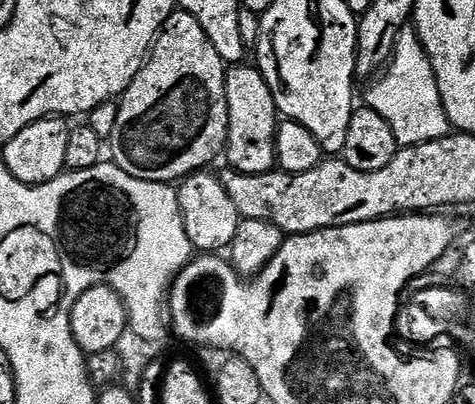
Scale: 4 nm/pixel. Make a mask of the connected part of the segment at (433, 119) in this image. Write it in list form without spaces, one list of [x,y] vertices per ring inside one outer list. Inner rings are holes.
[[[407,25],[400,29],[389,64],[374,85],[364,99],[365,106],[380,113],[380,117],[388,121],[388,129],[392,129],[399,148],[415,147],[451,134],[452,124],[442,104],[432,61],[413,26]]]

